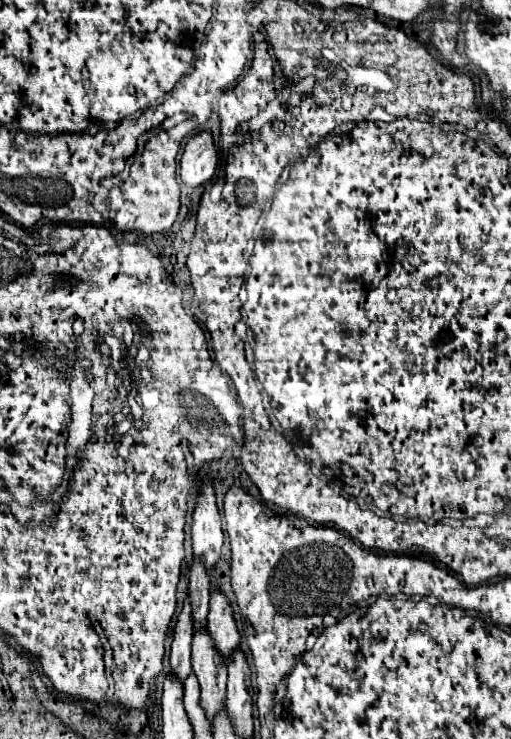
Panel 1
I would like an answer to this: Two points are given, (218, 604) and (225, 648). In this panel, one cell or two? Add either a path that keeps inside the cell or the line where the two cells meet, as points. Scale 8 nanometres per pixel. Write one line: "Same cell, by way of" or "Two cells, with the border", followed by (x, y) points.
Same cell, by way of (222, 626)

